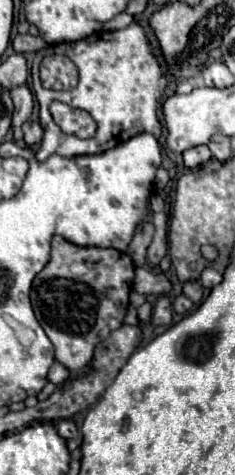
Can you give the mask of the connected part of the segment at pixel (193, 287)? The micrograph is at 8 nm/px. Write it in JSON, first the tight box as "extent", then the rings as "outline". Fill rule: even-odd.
{"extent":[182,282,202,304],"outline":[[[186,282],[182,290],[184,290],[184,296],[188,296],[194,304],[198,304],[202,300],[202,286],[200,286],[200,282]]]}

